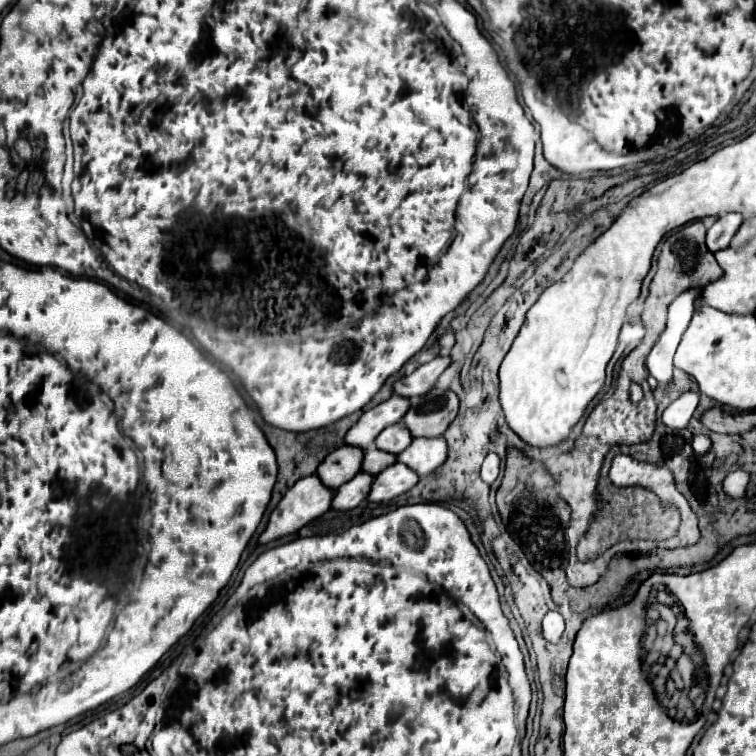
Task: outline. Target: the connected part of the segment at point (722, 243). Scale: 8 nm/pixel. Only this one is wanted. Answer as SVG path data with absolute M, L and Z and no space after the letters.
M728 213L728 215L720 215L718 221L706 231L706 245L712 253L728 247L730 239L734 237L738 225L742 223L742 215L738 213Z

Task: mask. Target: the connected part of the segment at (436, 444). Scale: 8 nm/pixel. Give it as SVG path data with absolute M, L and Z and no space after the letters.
M422 437L412 439L412 443L398 455L398 461L412 467L420 477L432 473L448 457L448 443L444 437Z

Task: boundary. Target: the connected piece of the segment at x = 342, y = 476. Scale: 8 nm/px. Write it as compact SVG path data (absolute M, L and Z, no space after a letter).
M342 445L320 463L320 469L316 473L326 487L338 489L346 481L350 481L356 473L362 471L362 459L364 459L364 449Z

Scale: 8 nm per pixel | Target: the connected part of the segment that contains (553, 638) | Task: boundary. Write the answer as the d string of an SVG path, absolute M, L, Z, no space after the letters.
M548 611L544 621L542 621L542 629L544 629L544 639L548 643L558 643L558 639L564 633L564 619L558 611Z

